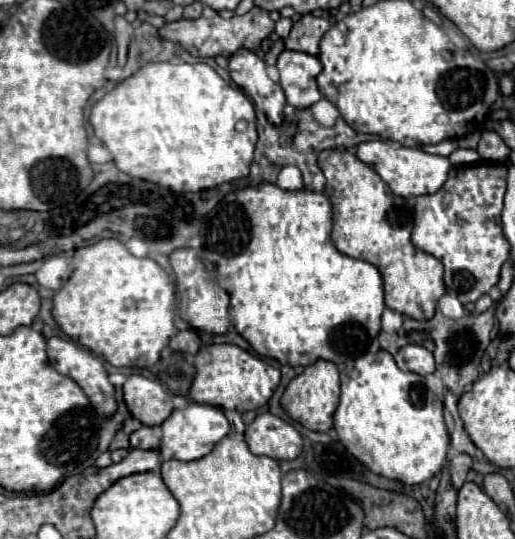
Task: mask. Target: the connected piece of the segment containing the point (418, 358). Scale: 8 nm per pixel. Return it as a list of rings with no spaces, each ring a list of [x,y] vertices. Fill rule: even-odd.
[[[404,346],[398,350],[400,358],[406,364],[406,370],[416,372],[420,376],[434,372],[434,356],[424,346]]]

